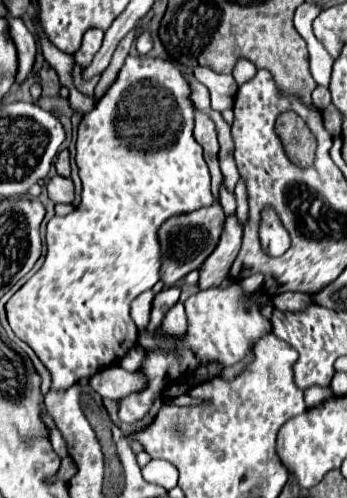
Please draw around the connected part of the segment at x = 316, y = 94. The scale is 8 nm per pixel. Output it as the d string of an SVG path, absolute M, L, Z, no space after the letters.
M317 86L313 90L313 104L317 110L325 110L329 104L331 104L331 94L329 94L329 88L323 88L323 86Z

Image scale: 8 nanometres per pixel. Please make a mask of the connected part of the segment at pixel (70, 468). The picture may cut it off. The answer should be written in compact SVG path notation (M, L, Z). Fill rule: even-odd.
M67 456L67 458L61 460L61 466L59 466L59 470L57 470L57 478L63 480L63 482L69 482L69 478L71 478L73 474L75 474L75 462Z

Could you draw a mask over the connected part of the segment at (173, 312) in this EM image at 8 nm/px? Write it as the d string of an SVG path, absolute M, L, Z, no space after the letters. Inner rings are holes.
M175 304L163 318L161 322L161 328L163 332L167 330L167 334L171 336L179 336L179 334L185 334L187 330L187 316L185 316L185 310L183 310L183 304Z

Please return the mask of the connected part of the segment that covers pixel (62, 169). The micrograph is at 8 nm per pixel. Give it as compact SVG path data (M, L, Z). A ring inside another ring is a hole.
M69 150L59 152L59 156L57 156L57 160L55 160L55 172L57 172L59 176L65 176L65 178L71 174L71 166L69 166Z

